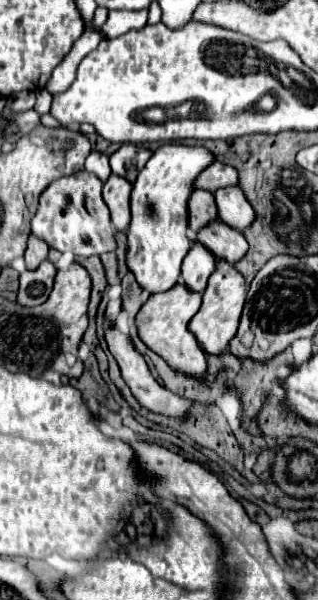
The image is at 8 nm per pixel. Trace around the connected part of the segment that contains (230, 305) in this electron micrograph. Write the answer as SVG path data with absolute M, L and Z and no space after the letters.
M218 260L216 272L210 276L208 286L202 294L202 306L188 324L190 332L196 336L206 354L224 354L228 350L228 344L240 322L244 300L246 300L246 284L242 274L238 274L238 270L234 270L234 266L228 264L226 260Z

